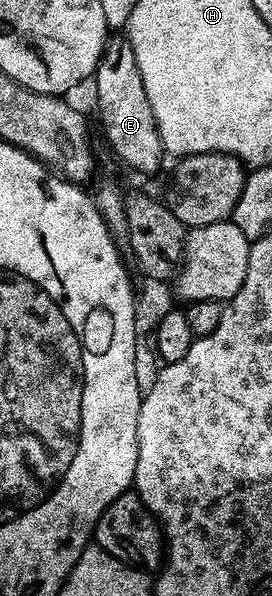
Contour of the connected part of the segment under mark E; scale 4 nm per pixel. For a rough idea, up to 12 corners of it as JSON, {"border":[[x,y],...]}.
{"border":[[127,36],[94,74],[116,157],[152,173],[166,157]]}

